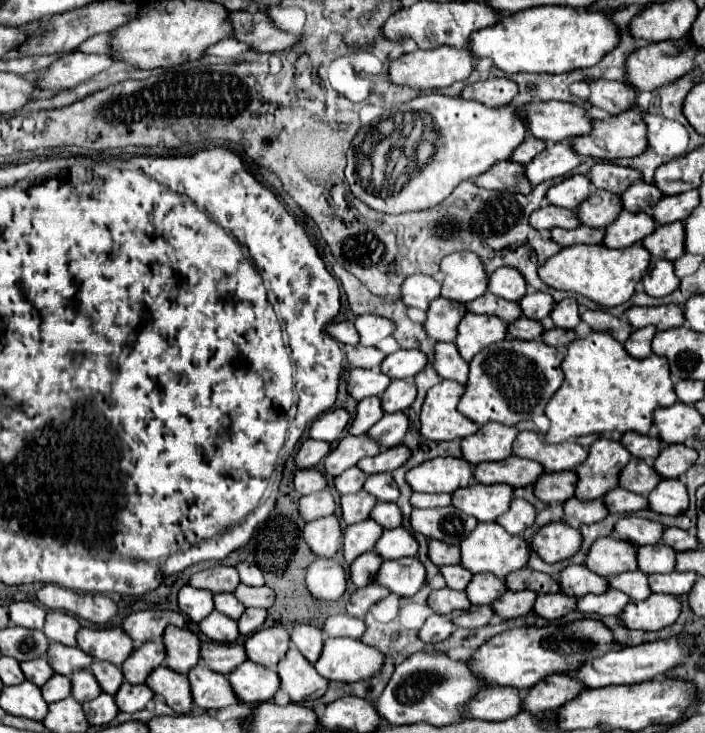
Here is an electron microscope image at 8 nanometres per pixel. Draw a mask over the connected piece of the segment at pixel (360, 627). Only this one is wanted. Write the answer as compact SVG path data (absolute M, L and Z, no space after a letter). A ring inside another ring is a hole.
M338 614L326 620L322 632L326 636L350 636L350 638L362 638L366 632L366 622L362 618L354 618L348 614Z

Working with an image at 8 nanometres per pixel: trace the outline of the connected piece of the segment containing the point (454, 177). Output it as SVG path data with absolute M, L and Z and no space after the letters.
M428 94L384 110L378 120L362 126L350 144L346 180L352 194L386 214L440 204L460 182L474 180L496 162L510 160L528 130L518 108L514 104L490 108L476 100Z

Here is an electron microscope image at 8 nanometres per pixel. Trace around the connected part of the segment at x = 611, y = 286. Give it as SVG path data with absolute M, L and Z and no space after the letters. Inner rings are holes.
M640 242L622 250L614 250L602 244L574 244L562 248L558 254L548 258L548 262L538 270L538 274L552 288L578 292L600 306L612 308L628 302L634 296L636 284L642 280L650 266L650 258L652 254Z

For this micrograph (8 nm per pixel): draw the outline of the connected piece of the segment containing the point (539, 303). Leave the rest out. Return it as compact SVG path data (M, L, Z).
M534 292L534 294L526 294L520 300L520 306L522 306L522 312L524 312L526 318L542 320L552 312L554 298L550 294L546 294L546 292Z

